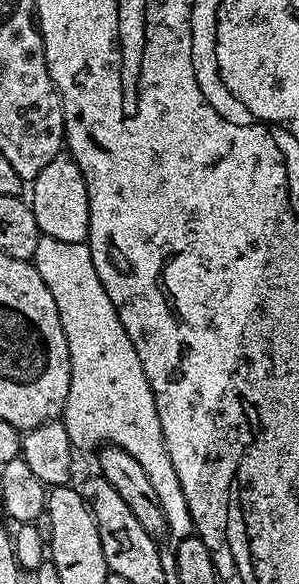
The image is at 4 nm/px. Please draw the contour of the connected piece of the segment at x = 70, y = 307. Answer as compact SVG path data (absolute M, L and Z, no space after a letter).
M42 235L31 262L39 277L43 277L43 285L51 289L51 297L55 297L59 321L67 337L71 365L71 385L63 412L67 437L77 449L112 445L131 453L143 465L159 496L169 535L177 541L190 538L195 531L191 509L187 509L179 473L175 473L163 441L163 425L159 425L147 373L139 365L139 353L135 353L135 345L131 345L131 337L127 337L127 329L119 321L117 307L107 297L99 273L95 273L88 242L55 241L55 237Z

